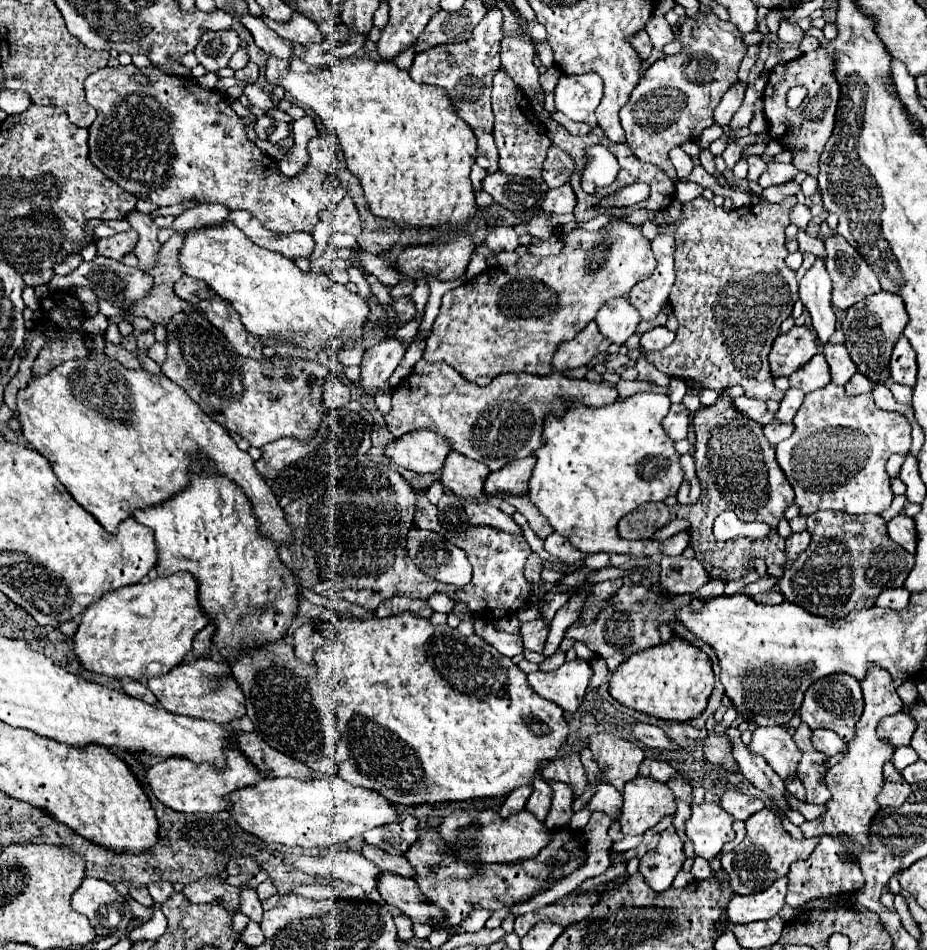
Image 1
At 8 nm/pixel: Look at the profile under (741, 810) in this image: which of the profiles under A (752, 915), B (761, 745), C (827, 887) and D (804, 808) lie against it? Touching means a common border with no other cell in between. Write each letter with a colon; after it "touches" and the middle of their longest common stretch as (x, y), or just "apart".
A: apart
B: apart
C: apart
D: apart

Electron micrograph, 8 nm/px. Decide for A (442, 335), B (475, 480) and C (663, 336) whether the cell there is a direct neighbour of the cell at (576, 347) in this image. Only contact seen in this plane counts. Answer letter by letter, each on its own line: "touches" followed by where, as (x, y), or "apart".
A: touches (567, 341)
B: apart
C: apart

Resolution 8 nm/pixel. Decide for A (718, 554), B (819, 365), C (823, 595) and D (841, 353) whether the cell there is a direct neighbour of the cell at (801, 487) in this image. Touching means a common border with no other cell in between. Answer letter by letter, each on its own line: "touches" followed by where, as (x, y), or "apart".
A: touches (784, 475)
B: touches (818, 389)
C: touches (844, 512)
D: touches (836, 384)

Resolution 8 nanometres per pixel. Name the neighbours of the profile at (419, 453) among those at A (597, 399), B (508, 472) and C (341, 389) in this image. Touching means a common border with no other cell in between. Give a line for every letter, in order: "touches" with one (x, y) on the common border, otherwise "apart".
A: touches (432, 432)
B: apart
C: apart

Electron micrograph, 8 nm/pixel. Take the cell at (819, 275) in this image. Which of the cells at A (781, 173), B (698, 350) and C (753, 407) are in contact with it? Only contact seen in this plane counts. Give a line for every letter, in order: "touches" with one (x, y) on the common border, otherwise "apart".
A: apart
B: touches (798, 288)
C: apart

